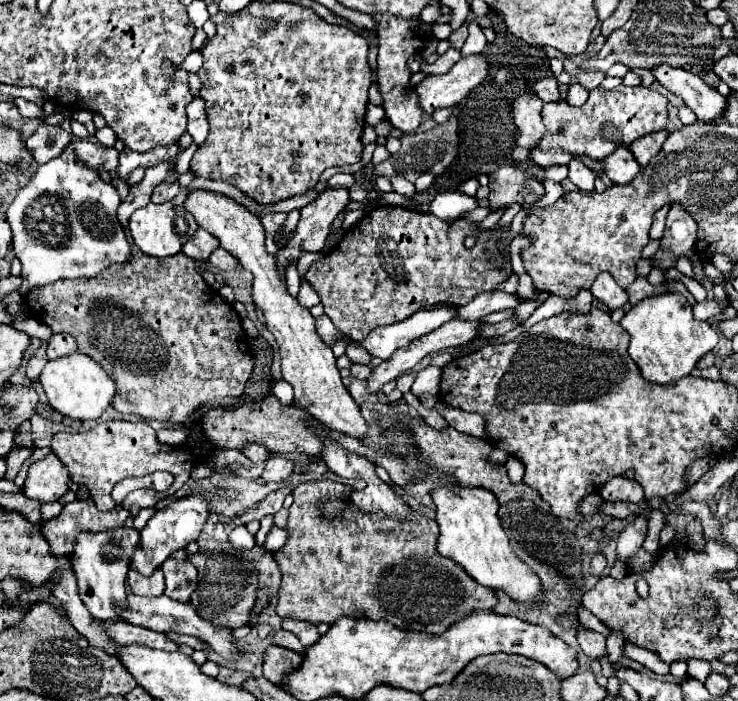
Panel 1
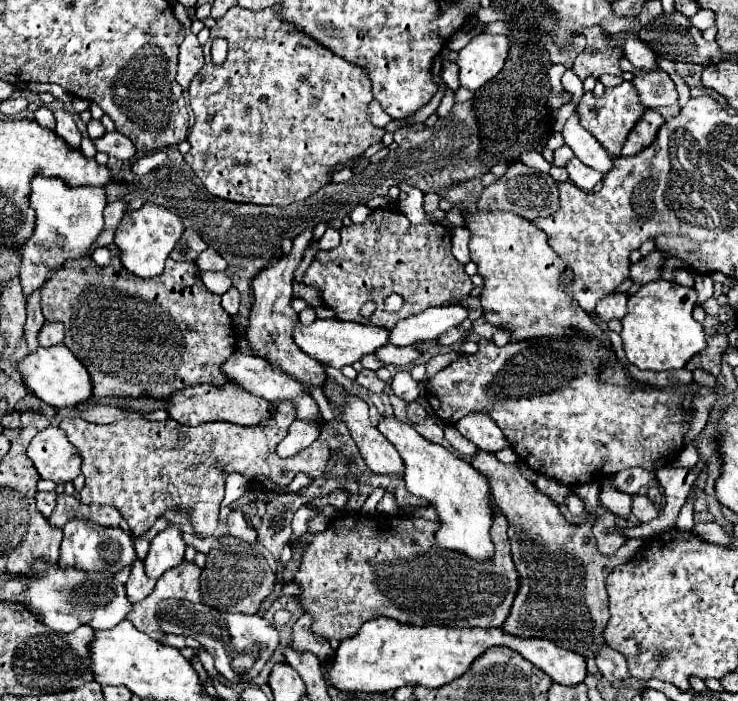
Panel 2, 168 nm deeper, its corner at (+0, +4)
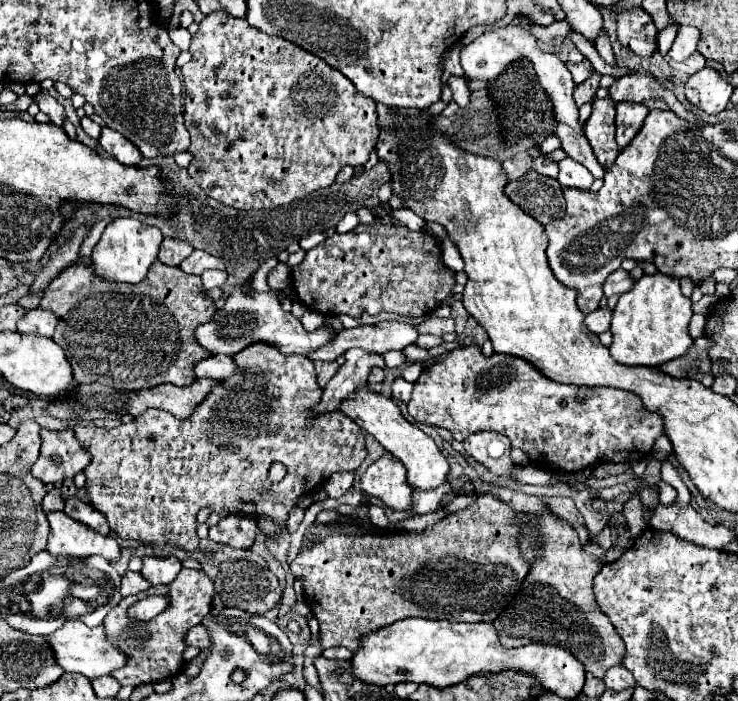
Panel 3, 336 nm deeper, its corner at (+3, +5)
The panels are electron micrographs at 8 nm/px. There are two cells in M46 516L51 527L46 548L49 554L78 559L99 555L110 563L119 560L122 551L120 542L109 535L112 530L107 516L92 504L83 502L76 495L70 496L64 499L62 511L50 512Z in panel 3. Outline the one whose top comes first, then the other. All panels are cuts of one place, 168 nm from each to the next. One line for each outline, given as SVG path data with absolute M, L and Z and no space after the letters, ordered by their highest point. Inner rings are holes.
M76 495L64 499L62 511L73 520L90 526L99 534L109 535L112 531L111 527L109 527L107 516L95 509L92 504L80 500Z
M63 511L46 516L51 527L46 548L49 554L78 559L99 555L110 563L119 560L122 550L117 538L99 534Z

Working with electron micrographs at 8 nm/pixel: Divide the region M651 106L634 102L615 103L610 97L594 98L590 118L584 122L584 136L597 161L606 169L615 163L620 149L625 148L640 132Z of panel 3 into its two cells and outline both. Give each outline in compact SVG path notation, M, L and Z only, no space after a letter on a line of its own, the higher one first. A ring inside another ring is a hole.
M610 97L592 100L590 118L584 122L584 136L599 164L611 168L620 149L616 141L616 103Z
M634 102L616 103L616 141L619 149L625 148L640 132L651 106Z

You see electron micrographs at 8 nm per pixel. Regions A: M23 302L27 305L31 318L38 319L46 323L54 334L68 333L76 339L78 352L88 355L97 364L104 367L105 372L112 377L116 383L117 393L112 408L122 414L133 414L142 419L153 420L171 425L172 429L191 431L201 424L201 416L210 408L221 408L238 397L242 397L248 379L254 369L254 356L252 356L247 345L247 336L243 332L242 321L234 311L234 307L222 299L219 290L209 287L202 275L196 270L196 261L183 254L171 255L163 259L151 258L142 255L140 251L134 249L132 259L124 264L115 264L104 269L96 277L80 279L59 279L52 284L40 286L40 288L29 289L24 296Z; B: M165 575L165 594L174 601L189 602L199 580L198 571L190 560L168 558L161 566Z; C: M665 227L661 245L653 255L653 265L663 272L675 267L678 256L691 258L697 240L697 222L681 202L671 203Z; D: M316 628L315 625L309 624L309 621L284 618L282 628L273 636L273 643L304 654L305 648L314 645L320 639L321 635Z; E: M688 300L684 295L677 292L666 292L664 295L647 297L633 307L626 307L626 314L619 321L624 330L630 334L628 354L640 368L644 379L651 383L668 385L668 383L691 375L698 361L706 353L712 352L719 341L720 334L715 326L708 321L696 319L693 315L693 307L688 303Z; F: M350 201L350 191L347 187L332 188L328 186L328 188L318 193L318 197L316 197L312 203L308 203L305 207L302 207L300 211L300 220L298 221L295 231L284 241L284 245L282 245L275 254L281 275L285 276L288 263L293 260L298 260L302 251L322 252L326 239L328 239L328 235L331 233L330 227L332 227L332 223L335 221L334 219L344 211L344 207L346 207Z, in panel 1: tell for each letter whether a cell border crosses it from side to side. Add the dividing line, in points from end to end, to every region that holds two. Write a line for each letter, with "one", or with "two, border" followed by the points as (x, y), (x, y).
A: one
B: one
C: one
D: two, border (281, 629), (284, 628), (290, 631), (305, 647)
E: one
F: one

